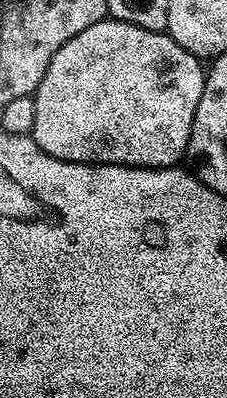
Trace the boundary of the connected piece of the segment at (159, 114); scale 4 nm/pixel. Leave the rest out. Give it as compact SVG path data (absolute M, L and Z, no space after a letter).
M106 19L87 27L87 31L79 31L75 39L67 39L59 51L55 51L55 59L47 67L47 75L43 75L43 83L39 83L37 92L33 94L35 103L35 123L31 134L33 141L49 157L64 161L79 161L83 165L133 165L136 169L171 169L184 158L187 143L191 139L191 123L195 123L195 107L199 107L199 98L203 95L203 83L206 70L201 69L202 62L191 51L179 47L168 32L156 33L143 27L135 27L131 23Z

